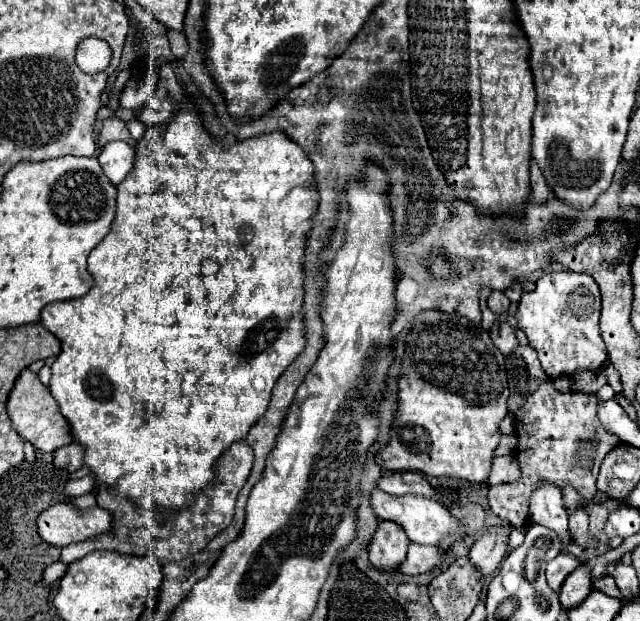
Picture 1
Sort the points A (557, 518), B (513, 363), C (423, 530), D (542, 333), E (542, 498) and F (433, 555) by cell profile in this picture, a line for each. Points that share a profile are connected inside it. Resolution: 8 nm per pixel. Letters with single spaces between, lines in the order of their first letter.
A E
B
C
D
F

